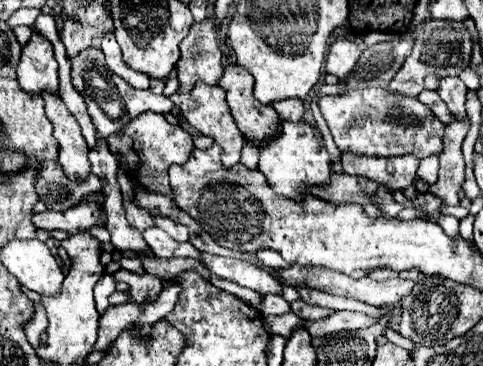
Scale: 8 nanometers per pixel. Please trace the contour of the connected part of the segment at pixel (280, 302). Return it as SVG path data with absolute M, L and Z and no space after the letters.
M264 294L258 310L262 316L278 316L278 314L290 312L290 304L278 294Z

